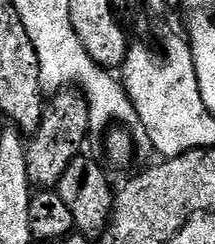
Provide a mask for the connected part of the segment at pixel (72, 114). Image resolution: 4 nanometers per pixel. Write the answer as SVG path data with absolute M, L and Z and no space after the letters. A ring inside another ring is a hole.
M62 90L46 103L41 129L28 141L25 149L29 179L38 189L56 189L72 160L82 151L81 143L89 132L89 124L89 103L80 91Z

